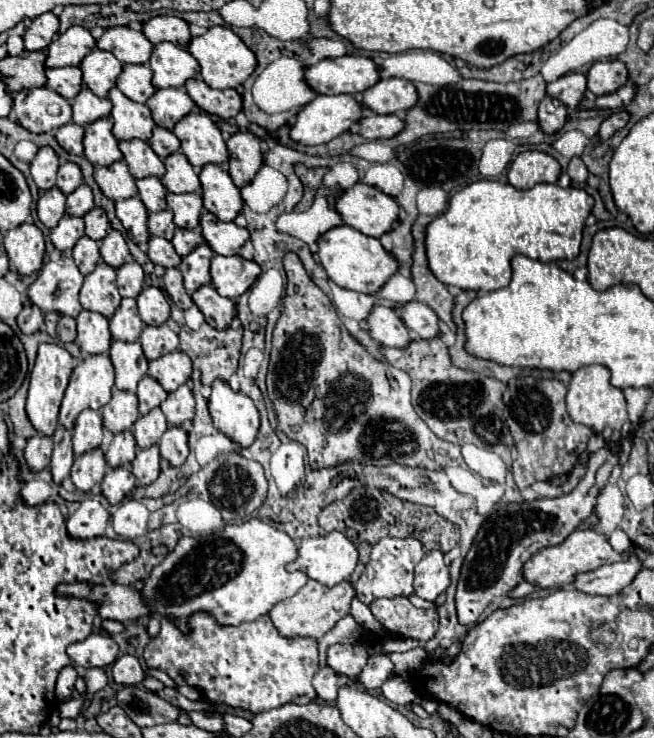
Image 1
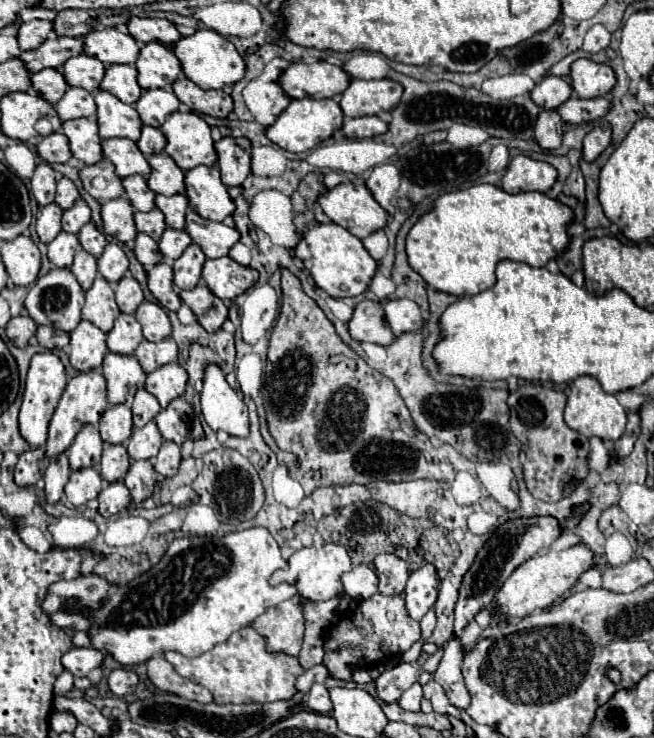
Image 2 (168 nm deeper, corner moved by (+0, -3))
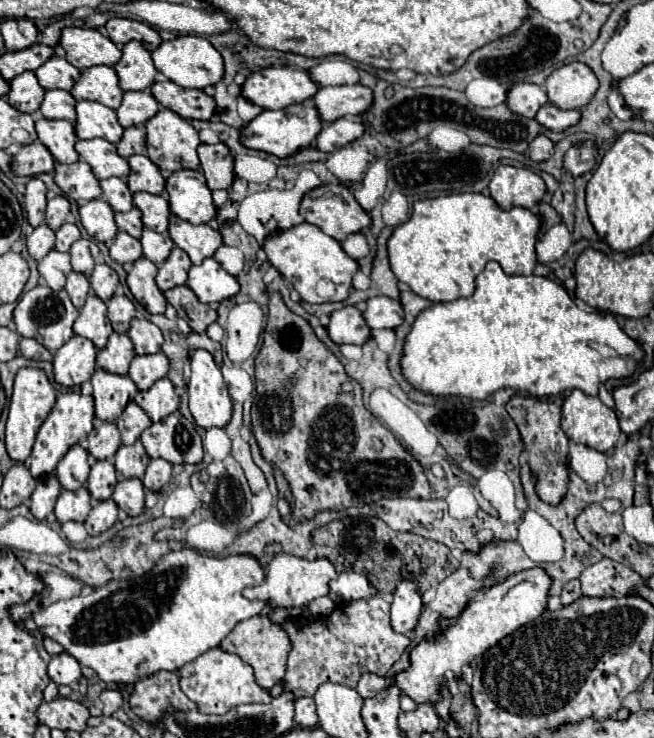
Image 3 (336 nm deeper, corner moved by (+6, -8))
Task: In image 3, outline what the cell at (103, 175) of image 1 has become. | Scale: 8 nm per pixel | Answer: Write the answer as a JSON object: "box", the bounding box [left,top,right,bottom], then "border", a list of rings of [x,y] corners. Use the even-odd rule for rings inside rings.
{"box":[54,160,104,202],"border":[[[78,160],[74,164],[58,164],[54,180],[62,192],[76,202],[90,202],[104,194],[100,180],[84,160]]]}

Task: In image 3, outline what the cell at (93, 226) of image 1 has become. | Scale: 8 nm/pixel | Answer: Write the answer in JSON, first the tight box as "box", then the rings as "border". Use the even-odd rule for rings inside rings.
{"box":[70,238,94,276],"border":[[[80,238],[80,240],[76,240],[74,244],[72,244],[72,248],[70,248],[70,258],[72,258],[72,268],[74,270],[78,270],[78,272],[84,272],[86,276],[90,276],[92,274],[92,270],[94,270],[94,254],[92,254],[92,250],[90,250],[90,240],[86,240],[86,238]]]}

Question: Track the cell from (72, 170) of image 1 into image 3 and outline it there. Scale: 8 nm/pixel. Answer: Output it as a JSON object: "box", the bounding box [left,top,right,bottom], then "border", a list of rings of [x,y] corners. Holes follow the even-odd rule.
{"box":[46,196,70,230],"border":[[[54,196],[52,200],[48,200],[48,208],[46,208],[46,224],[56,230],[60,228],[60,224],[64,224],[70,218],[70,202],[66,196]]]}

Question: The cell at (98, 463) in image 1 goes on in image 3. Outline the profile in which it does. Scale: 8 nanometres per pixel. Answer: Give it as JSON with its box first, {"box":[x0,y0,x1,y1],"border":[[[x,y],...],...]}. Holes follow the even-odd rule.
{"box":[54,486,92,524],"border":[[[86,486],[78,488],[78,490],[62,490],[58,496],[58,502],[56,502],[56,508],[54,508],[56,520],[60,524],[64,524],[68,520],[84,522],[92,508],[90,500],[92,500],[92,496]]]}

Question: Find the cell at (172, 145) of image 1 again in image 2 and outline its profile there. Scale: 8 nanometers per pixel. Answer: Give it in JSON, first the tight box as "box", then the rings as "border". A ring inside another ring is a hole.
{"box":[136,125,166,157],"border":[[[144,125],[144,127],[142,127],[142,135],[140,135],[140,139],[136,141],[136,145],[138,145],[138,149],[144,153],[144,157],[150,157],[152,153],[160,153],[160,151],[166,147],[166,139],[164,139],[164,135],[160,133],[160,129]]]}

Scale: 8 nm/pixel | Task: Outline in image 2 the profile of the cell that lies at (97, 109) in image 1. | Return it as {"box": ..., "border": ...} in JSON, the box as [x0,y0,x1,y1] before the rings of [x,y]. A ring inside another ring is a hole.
{"box":[56,87,94,121],"border":[[[68,87],[64,97],[56,103],[56,113],[62,121],[78,119],[78,117],[94,117],[94,97],[90,91],[82,91],[82,87]]]}

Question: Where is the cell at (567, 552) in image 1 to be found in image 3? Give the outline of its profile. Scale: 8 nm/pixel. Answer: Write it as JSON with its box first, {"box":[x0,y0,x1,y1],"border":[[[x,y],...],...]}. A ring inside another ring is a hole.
{"box":[394,568,552,704],"border":[[[530,568],[518,574],[508,576],[504,582],[490,586],[484,594],[478,596],[456,620],[444,620],[444,634],[434,642],[422,642],[410,652],[410,670],[396,674],[394,684],[402,690],[402,694],[410,696],[416,704],[436,702],[438,686],[446,682],[444,672],[454,670],[458,676],[462,674],[462,666],[468,664],[474,656],[480,656],[486,648],[512,634],[520,626],[536,620],[548,608],[548,592],[552,588],[552,576],[544,568]]]}

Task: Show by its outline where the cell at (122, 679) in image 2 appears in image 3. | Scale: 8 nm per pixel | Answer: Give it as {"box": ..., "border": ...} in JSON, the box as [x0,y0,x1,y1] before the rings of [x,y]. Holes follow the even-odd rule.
{"box":[100,690,122,716],"border":[[[102,690],[100,700],[104,704],[104,714],[110,716],[114,710],[118,710],[122,706],[122,694],[118,690]]]}

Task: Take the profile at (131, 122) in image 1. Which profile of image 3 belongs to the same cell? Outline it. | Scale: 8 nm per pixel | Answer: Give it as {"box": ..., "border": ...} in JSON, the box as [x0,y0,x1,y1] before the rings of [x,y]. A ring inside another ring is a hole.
{"box":[76,100,124,144],"border":[[[80,100],[76,104],[76,136],[80,140],[84,138],[104,138],[112,144],[118,144],[122,140],[124,128],[118,124],[116,110],[90,100]]]}

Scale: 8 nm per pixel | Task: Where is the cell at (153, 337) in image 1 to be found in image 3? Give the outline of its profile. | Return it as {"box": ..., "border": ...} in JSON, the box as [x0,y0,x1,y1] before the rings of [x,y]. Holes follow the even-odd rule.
{"box":[128,352,170,390],"border":[[[164,352],[144,354],[144,356],[136,354],[134,360],[130,362],[128,376],[134,380],[138,390],[144,390],[144,388],[150,388],[156,380],[164,378],[168,374],[168,368],[170,368],[170,362]]]}

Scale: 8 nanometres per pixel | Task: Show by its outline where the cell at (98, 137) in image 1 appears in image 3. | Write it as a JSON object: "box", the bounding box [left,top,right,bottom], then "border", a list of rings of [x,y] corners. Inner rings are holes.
{"box":[36,120,80,164],"border":[[[36,120],[38,140],[52,152],[60,164],[74,164],[80,156],[76,152],[76,130],[68,120]]]}

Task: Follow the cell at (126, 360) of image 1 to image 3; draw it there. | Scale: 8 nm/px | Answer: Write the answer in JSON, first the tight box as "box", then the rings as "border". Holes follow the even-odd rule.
{"box":[92,368,138,422],"border":[[[98,368],[92,376],[94,386],[94,402],[96,402],[96,418],[112,422],[116,420],[128,402],[134,400],[138,388],[130,376],[110,374]]]}

